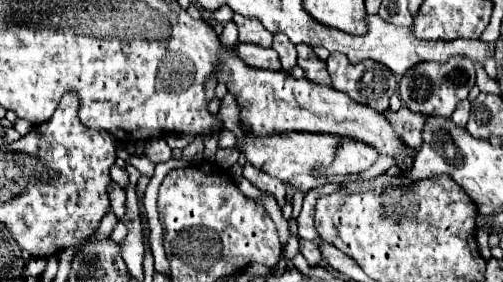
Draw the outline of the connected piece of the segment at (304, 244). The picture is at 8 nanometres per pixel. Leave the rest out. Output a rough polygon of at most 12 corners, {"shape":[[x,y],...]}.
{"shape":[[299,241],[301,255],[309,265],[321,261],[321,251],[313,241]]}

